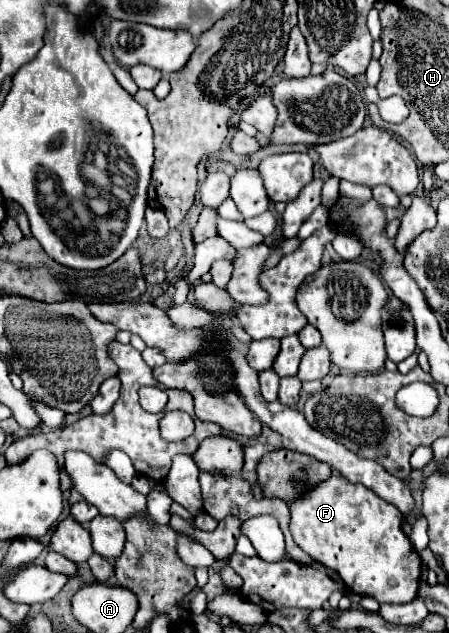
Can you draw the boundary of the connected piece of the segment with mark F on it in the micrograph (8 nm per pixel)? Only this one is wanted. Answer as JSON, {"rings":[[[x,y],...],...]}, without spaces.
{"rings":[[[331,475],[287,505],[295,543],[317,563],[337,571],[351,593],[397,605],[417,597],[421,559],[401,529],[403,513],[395,505],[367,487],[343,479],[343,475]]]}

